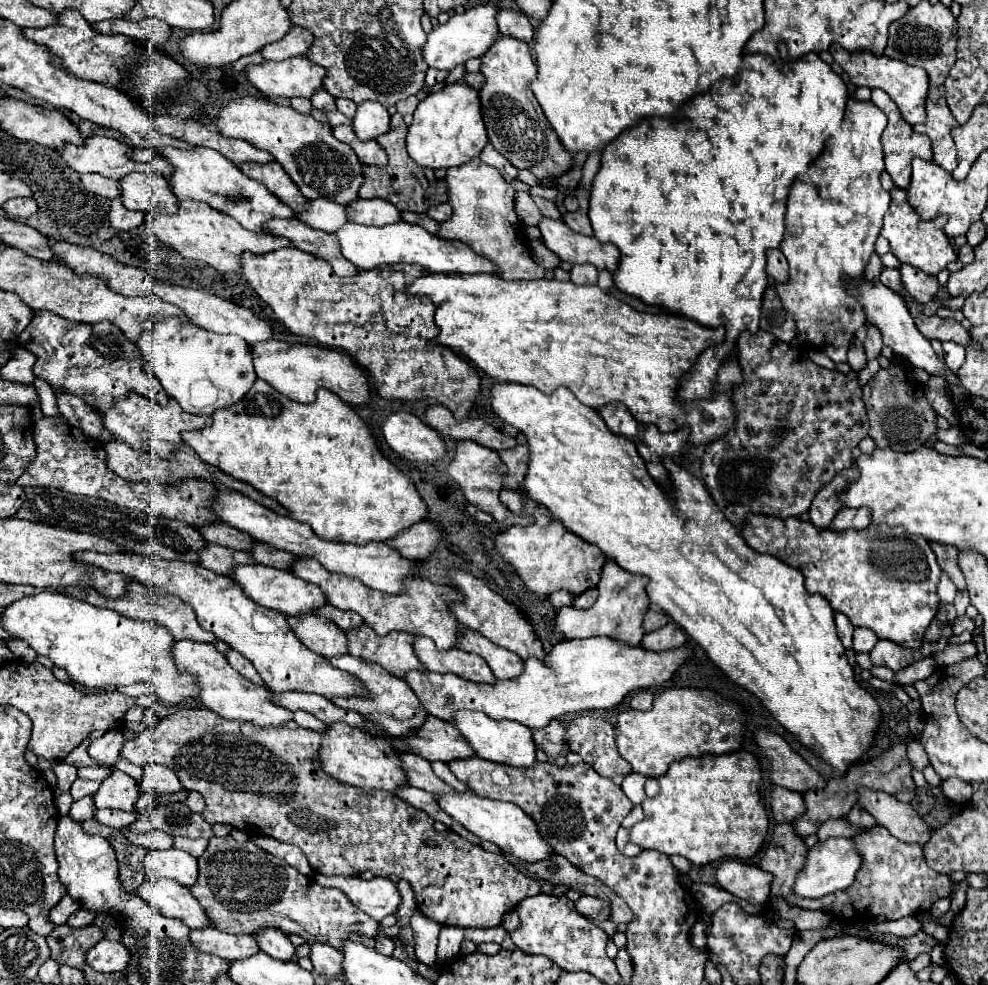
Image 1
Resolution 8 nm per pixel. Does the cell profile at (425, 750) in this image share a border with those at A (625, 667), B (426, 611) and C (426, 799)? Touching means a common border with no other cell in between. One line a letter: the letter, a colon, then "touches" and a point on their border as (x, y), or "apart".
A: touches (439, 718)
B: apart
C: apart

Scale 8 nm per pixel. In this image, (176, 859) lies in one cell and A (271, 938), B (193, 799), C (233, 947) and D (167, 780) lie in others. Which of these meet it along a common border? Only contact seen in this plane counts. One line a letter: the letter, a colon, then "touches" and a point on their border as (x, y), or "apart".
A: apart
B: apart
C: apart
D: apart

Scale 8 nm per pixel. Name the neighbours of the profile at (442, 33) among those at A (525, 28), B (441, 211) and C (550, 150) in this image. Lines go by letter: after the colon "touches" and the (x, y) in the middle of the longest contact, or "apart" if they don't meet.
A: touches (497, 22)
B: apart
C: touches (490, 48)

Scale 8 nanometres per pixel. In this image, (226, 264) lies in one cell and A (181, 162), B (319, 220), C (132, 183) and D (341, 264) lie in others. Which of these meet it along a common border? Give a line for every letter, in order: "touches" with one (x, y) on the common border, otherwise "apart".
A: touches (224, 214)
B: apart
C: touches (165, 214)
D: touches (282, 236)

